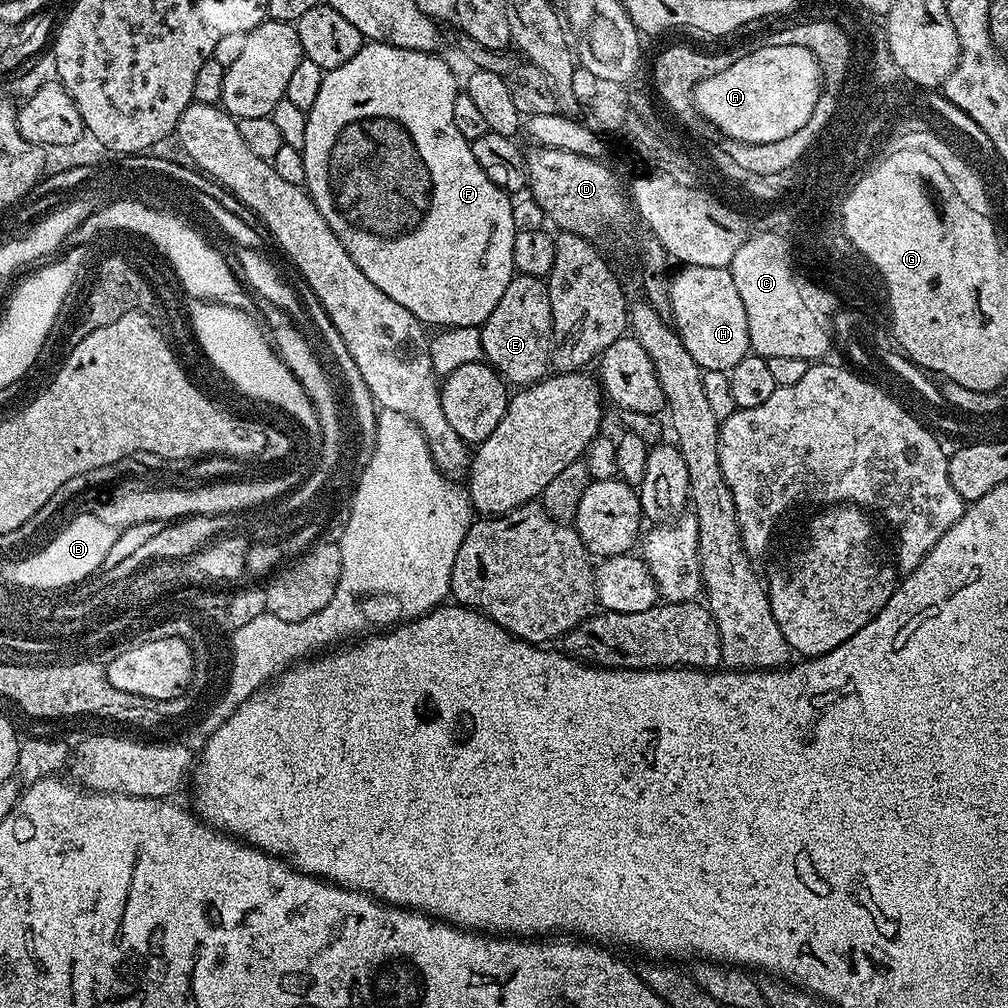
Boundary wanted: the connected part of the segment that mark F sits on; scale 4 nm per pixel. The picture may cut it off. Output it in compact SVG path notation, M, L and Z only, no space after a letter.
M365 43L364 47L358 50L358 54L350 58L350 62L342 62L342 66L324 73L322 90L319 91L312 109L307 112L306 142L302 149L306 191L314 206L329 223L330 230L337 235L346 252L350 254L350 258L387 297L410 310L410 313L425 325L440 324L436 326L444 328L479 326L486 318L490 318L494 306L498 306L498 298L506 294L506 286L510 286L514 275L514 238L518 231L516 216L512 213L513 197L494 182L490 182L490 178L486 178L486 170L482 170L482 166L474 162L471 143L454 126L454 102L457 93L456 76L440 54L402 50L389 44Z

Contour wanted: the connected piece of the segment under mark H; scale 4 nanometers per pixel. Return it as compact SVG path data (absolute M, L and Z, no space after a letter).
M683 265L681 272L671 277L668 289L672 303L671 323L678 335L682 346L690 350L690 358L698 362L704 372L732 371L744 356L749 355L752 343L750 342L750 326L746 322L746 306L742 306L742 294L738 294L738 286L734 286L734 278L728 268L718 266Z

